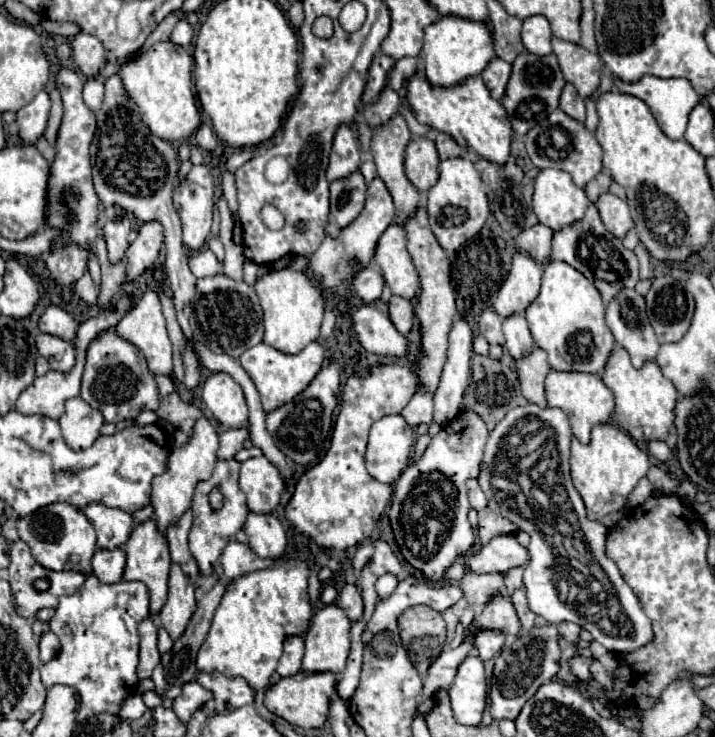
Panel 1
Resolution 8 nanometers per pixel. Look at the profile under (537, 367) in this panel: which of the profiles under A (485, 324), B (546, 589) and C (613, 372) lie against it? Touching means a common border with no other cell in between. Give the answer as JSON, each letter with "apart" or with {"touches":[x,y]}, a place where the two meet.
{"A":"apart","B":{"touches":[537,405]},"C":"apart"}

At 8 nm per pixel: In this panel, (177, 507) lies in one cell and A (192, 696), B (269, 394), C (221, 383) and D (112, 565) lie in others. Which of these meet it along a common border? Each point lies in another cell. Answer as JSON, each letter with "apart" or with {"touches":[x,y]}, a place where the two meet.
{"A":"apart","B":"apart","C":{"touches":[212,418]},"D":"apart"}

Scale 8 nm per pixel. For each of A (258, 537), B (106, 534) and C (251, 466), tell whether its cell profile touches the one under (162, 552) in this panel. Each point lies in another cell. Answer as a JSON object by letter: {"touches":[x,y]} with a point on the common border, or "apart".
{"A":"apart","B":{"touches":[129,536]},"C":"apart"}

